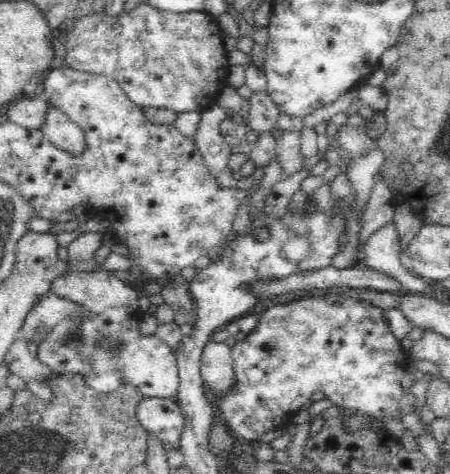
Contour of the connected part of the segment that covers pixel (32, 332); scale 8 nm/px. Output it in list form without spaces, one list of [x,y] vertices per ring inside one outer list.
[[[49,292],[47,295],[37,298],[33,308],[27,312],[19,335],[37,345],[43,338],[47,338],[47,332],[53,330],[53,326],[63,320],[65,316],[77,318],[81,314],[83,314],[81,307],[77,307],[71,301],[63,301],[57,295]]]

